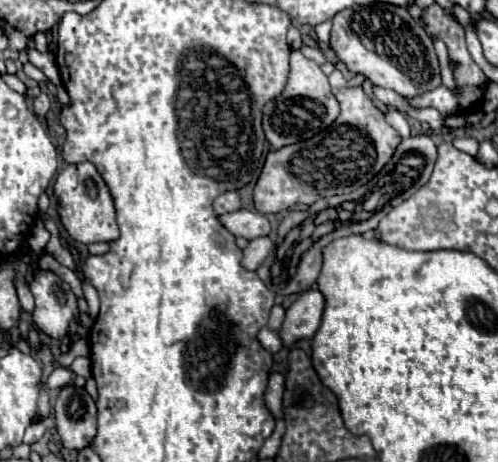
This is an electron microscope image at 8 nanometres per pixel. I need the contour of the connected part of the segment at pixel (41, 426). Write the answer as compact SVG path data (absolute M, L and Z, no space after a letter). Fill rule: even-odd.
M41 419L41 421L31 423L31 425L26 429L23 442L31 445L35 443L35 441L39 441L39 439L43 437L45 429L49 429L49 427L51 427L51 421L49 421L49 419Z

